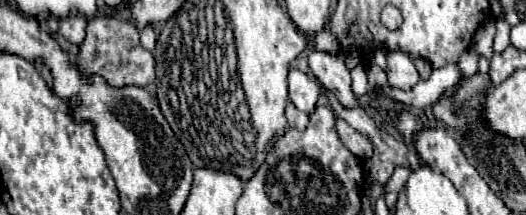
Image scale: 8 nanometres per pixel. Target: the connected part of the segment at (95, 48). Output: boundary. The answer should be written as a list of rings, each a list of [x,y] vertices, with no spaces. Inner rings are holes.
[[[95,16],[87,24],[85,42],[79,48],[77,66],[85,74],[101,74],[111,86],[147,86],[155,80],[155,60],[149,50],[139,42],[139,30],[129,20],[119,20],[111,16]]]

